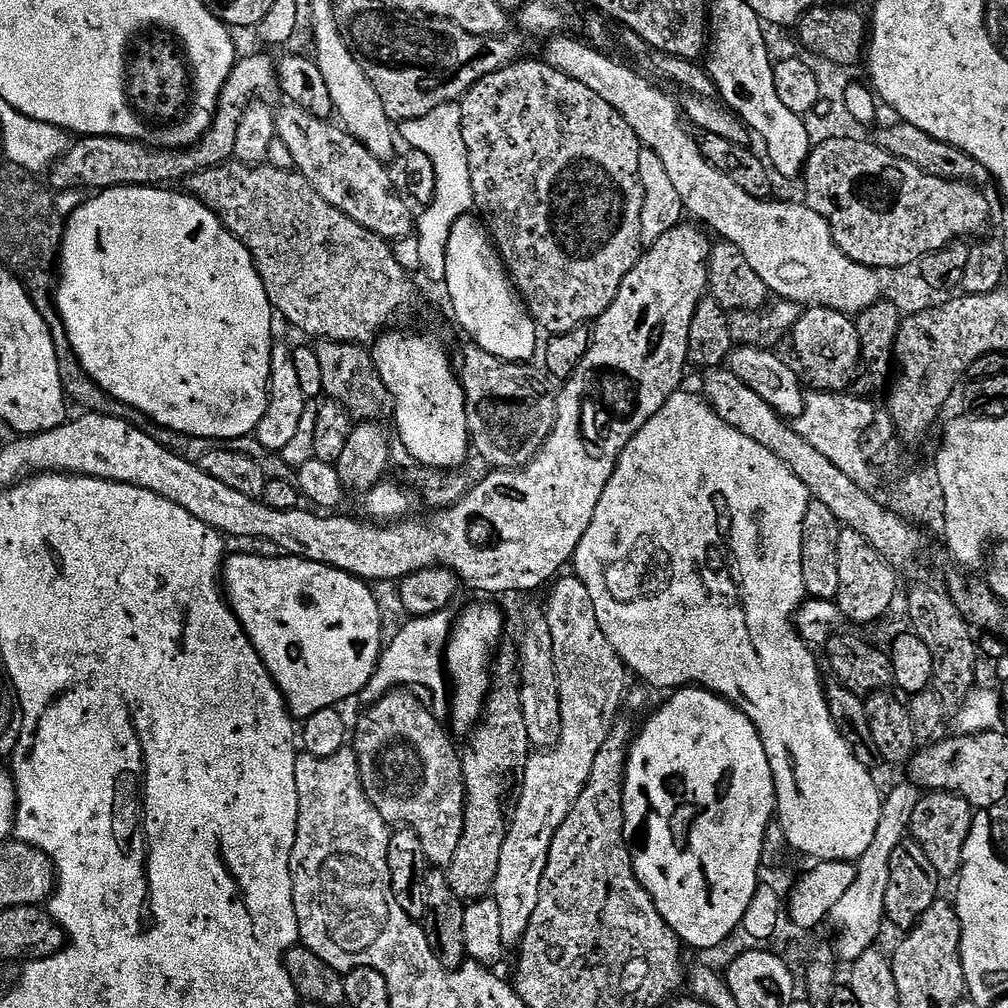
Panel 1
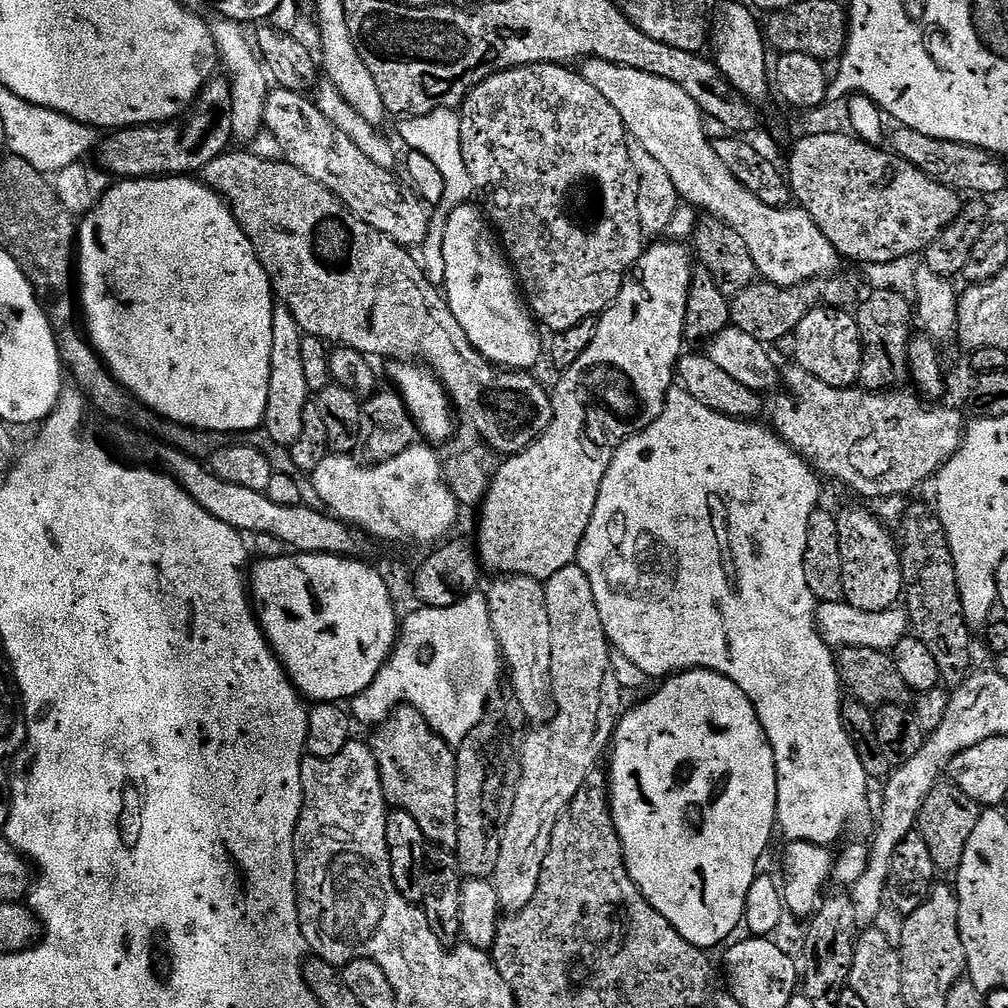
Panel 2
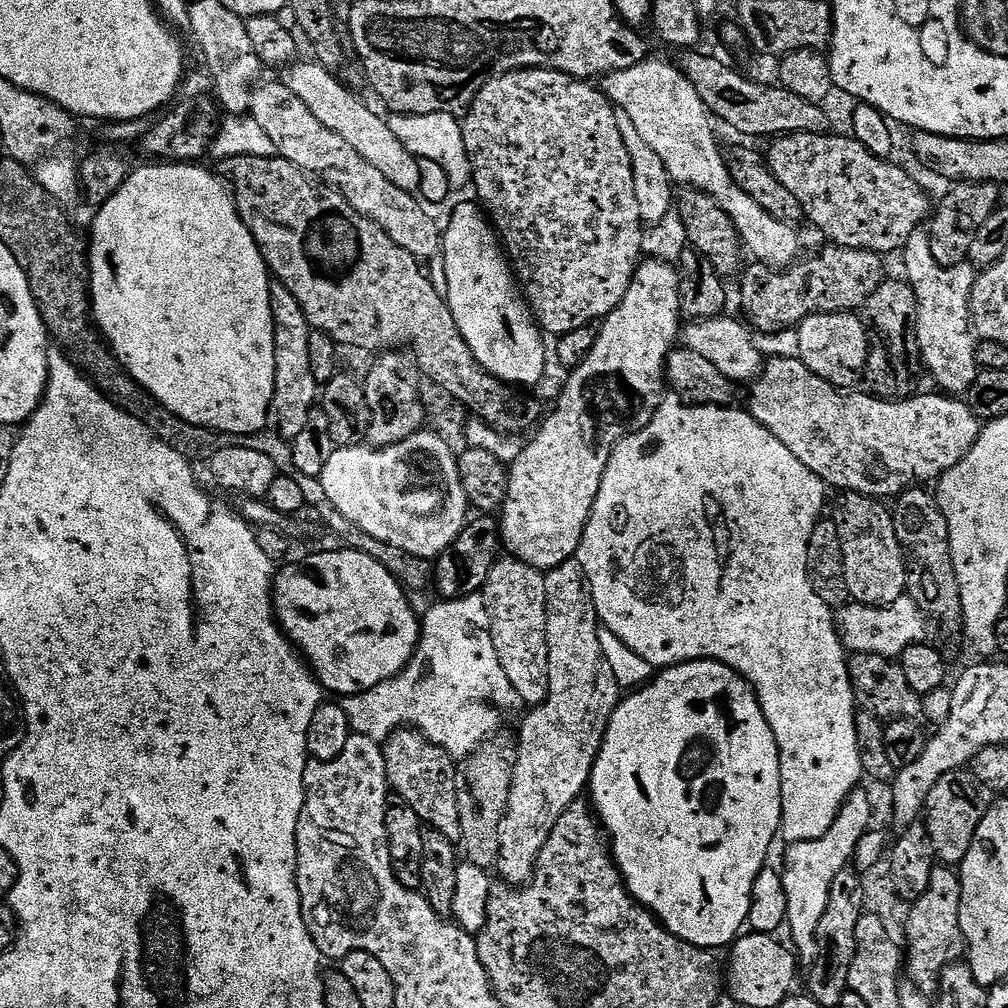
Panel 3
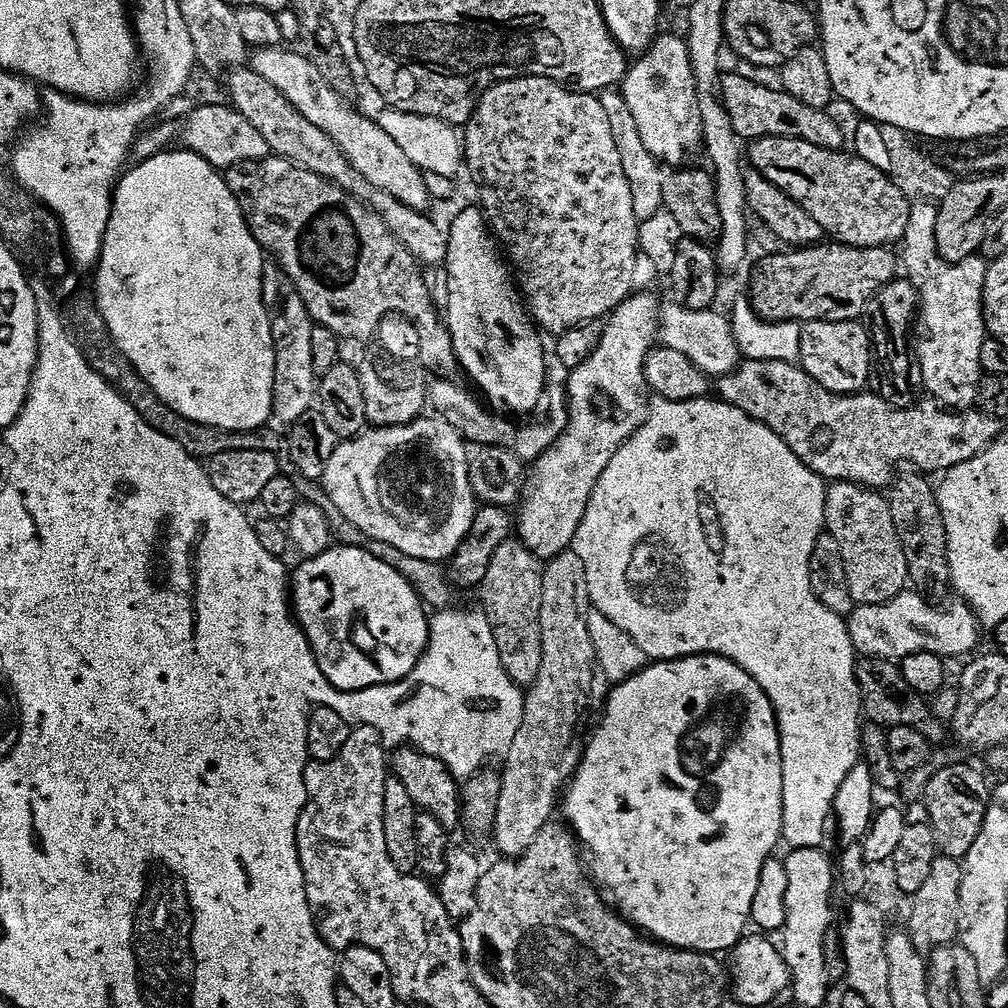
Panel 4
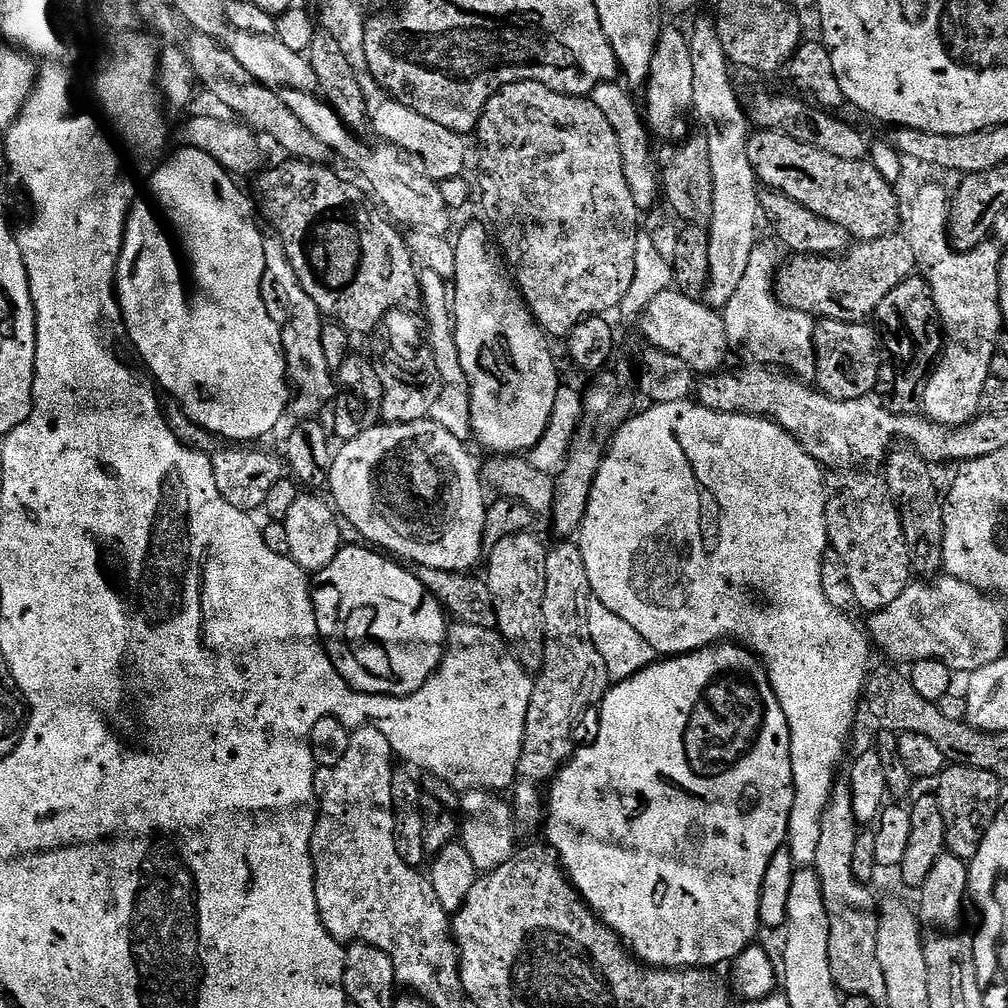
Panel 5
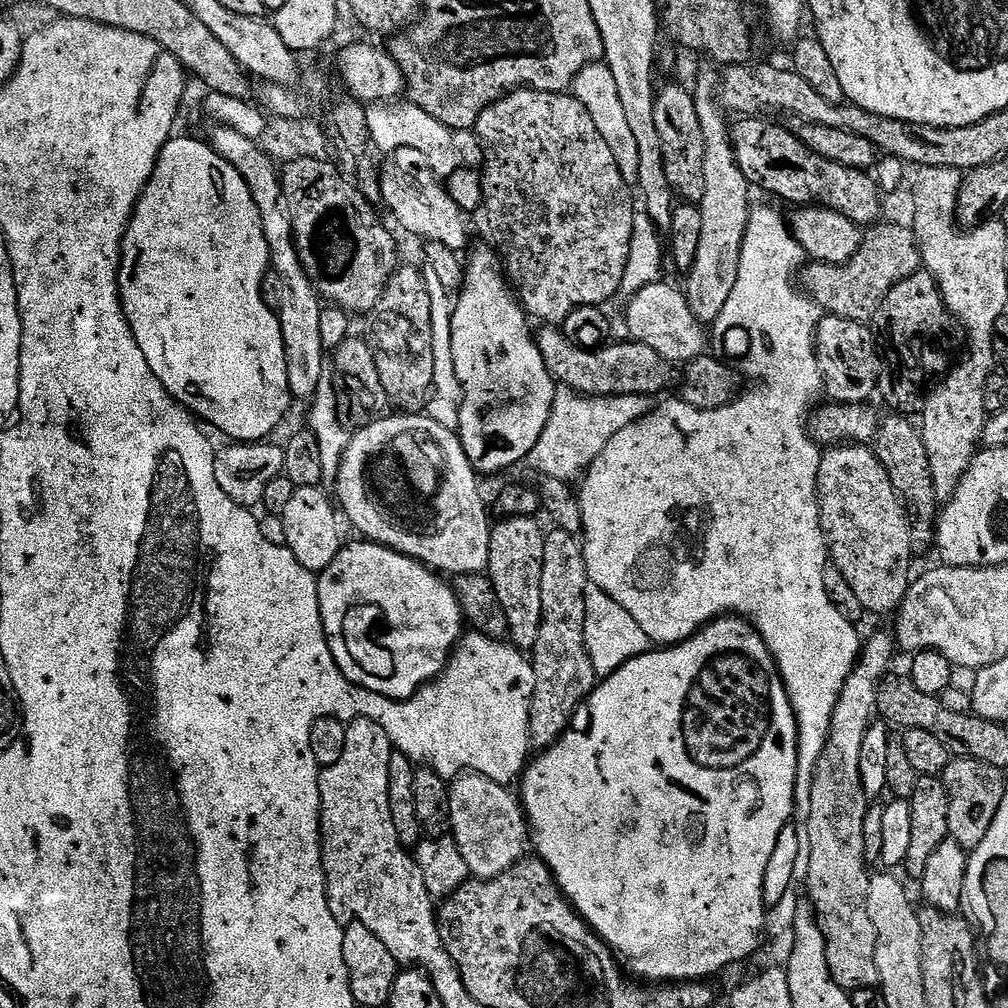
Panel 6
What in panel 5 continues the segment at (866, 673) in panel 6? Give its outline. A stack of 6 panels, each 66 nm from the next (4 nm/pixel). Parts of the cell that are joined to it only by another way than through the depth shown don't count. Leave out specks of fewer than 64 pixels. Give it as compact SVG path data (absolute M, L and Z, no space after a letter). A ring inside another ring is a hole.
M847 783L833 787L824 807L818 834L818 854L814 871L822 886L822 898L828 915L828 953L830 970L841 993L865 995L879 1006L887 1005L886 978L876 957L878 946L878 904L872 901L869 889L854 876L854 846L858 821L852 805L852 791Z

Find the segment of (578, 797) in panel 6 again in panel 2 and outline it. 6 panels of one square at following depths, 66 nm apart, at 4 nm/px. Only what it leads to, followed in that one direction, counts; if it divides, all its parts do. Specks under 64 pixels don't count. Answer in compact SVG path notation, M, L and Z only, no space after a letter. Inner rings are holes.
M694 668L691 672L677 672L675 676L667 677L664 684L649 700L641 702L637 708L632 708L619 717L615 733L610 745L610 757L612 765L606 768L608 773L608 802L612 805L612 817L614 826L618 830L618 838L622 842L624 861L628 867L628 873L638 890L686 938L686 942L693 944L695 948L712 950L715 944L720 944L736 927L744 924L744 911L746 910L747 894L751 884L758 875L756 863L764 856L768 843L772 840L772 831L777 831L776 803L778 802L778 778L776 777L776 763L774 762L774 750L758 722L758 714L742 694L742 690L730 678L726 678L717 672L711 672L705 668Z

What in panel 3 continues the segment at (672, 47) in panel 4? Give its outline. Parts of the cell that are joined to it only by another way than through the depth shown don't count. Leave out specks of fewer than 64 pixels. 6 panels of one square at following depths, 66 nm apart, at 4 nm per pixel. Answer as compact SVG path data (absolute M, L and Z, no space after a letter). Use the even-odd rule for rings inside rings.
M647 59L643 64L634 66L630 70L612 73L603 81L604 95L612 101L623 116L630 118L630 122L634 122L634 130L638 130L638 134L642 134L642 142L646 142L646 146L650 146L650 150L654 150L654 154L662 158L668 177L673 182L677 185L682 184L680 186L685 189L705 192L706 195L716 200L718 206L729 215L730 221L737 228L740 241L747 255L753 256L751 257L753 261L767 264L775 270L787 270L793 267L801 259L800 236L795 232L797 229L793 225L783 224L770 214L766 214L766 210L762 210L762 206L758 206L754 198L747 196L737 184L732 183L731 167L726 160L724 164L723 158L720 157L720 148L716 145L715 134L712 133L713 121L710 119L709 110L702 102L702 98L698 98L698 90L687 80L675 63L667 64L664 60L652 59Z

